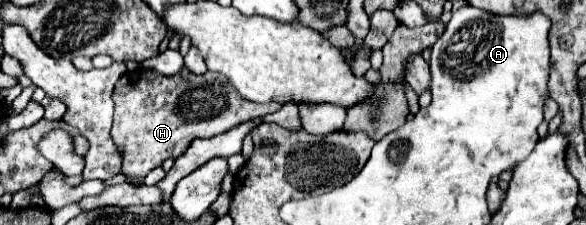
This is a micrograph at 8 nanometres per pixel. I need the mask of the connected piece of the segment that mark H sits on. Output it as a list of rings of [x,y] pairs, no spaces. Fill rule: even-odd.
[[[183,68],[179,74],[173,76],[161,76],[153,70],[135,70],[127,72],[125,76],[119,78],[115,84],[113,92],[113,102],[115,102],[115,116],[113,116],[113,128],[111,128],[111,138],[115,146],[119,146],[119,152],[123,154],[123,170],[121,174],[127,176],[129,184],[139,184],[153,168],[161,166],[163,160],[167,158],[177,158],[181,156],[191,140],[199,138],[211,138],[219,132],[225,132],[227,128],[233,128],[237,124],[243,124],[247,120],[263,118],[269,112],[277,112],[279,104],[255,104],[243,100],[237,90],[219,74],[207,72],[205,76],[195,76],[187,68]]]

